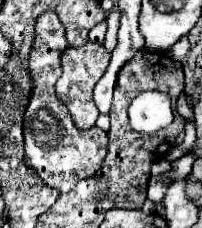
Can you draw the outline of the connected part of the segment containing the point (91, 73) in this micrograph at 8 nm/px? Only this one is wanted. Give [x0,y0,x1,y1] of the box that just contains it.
[55,41,109,129]

